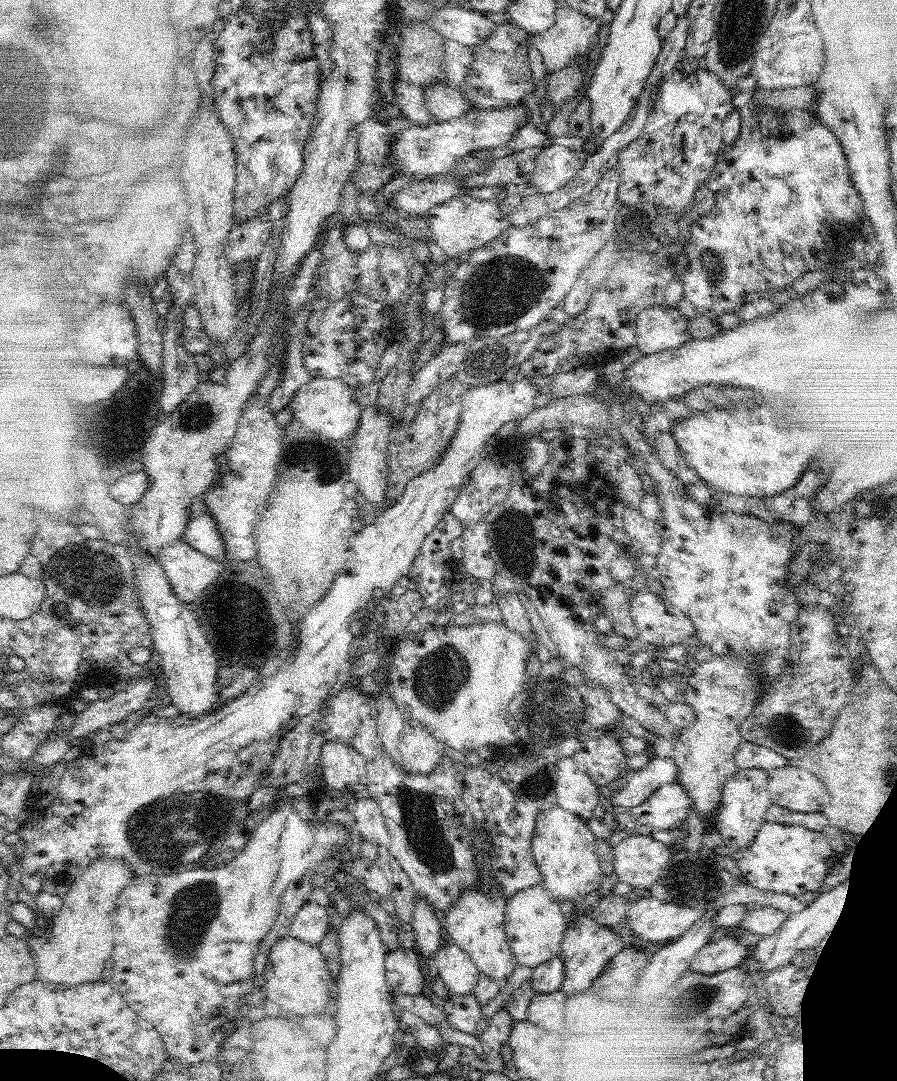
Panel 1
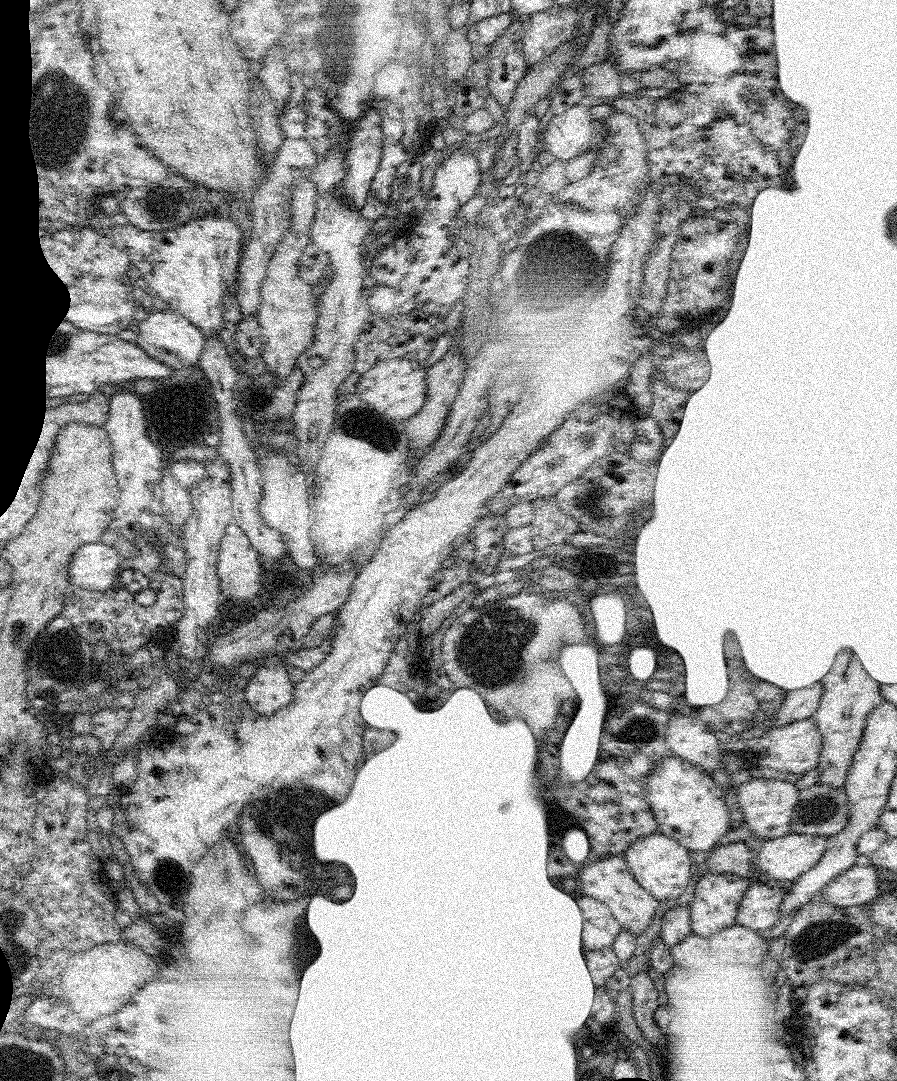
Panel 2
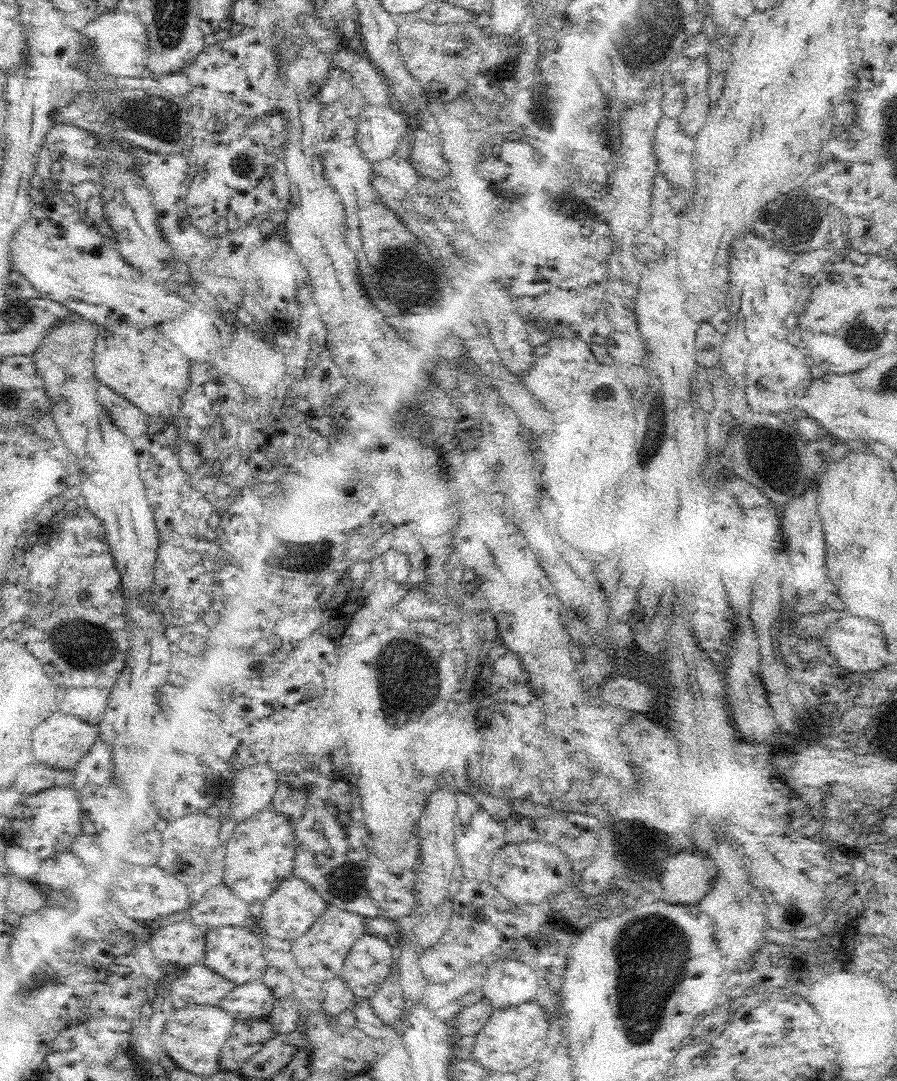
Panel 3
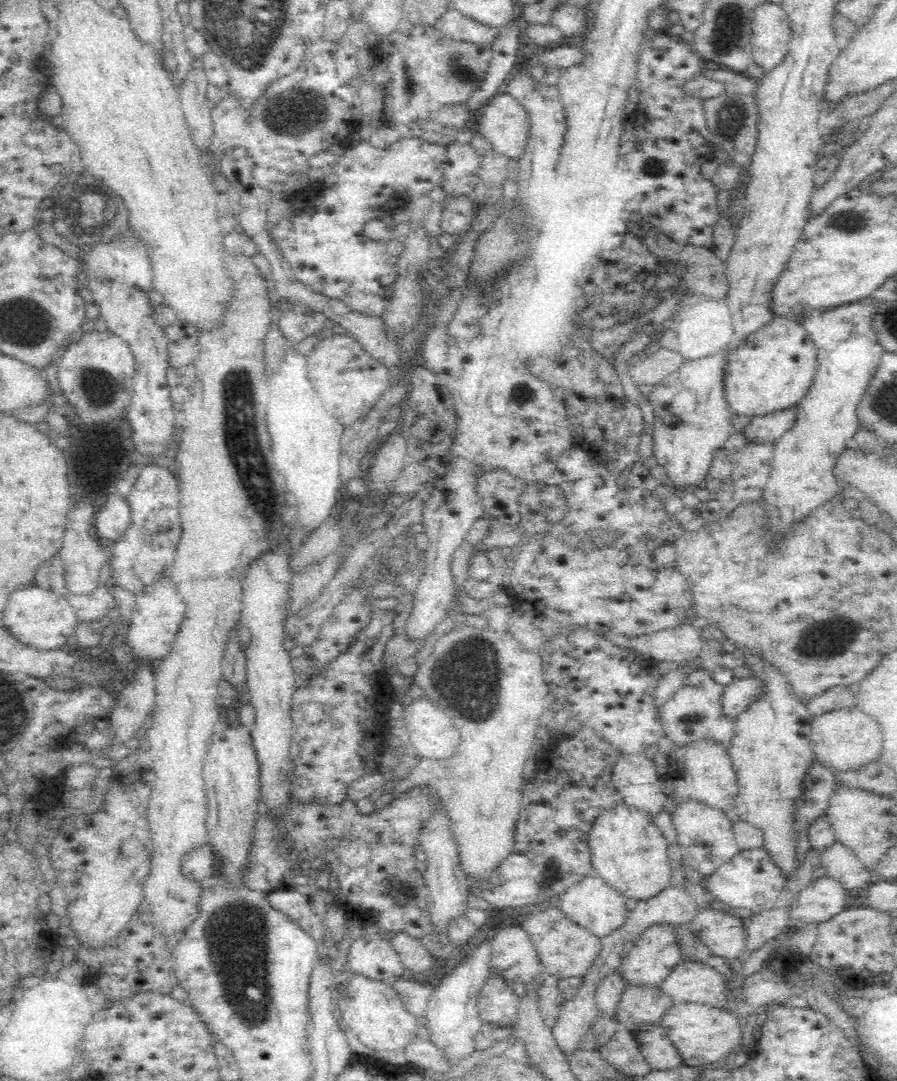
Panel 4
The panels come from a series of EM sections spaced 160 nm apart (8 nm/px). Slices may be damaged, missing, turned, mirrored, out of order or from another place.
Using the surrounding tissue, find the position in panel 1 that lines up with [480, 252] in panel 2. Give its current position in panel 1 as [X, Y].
[432, 256]

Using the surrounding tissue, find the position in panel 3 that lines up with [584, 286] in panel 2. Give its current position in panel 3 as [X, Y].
[377, 292]

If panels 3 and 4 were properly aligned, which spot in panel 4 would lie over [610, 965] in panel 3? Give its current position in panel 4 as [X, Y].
[277, 940]

